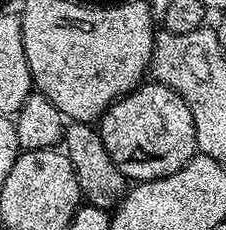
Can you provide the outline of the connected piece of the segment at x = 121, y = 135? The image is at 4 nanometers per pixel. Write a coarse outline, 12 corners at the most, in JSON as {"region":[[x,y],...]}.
{"region":[[145,82],[99,121],[126,181],[167,178],[198,153],[175,90]]}

